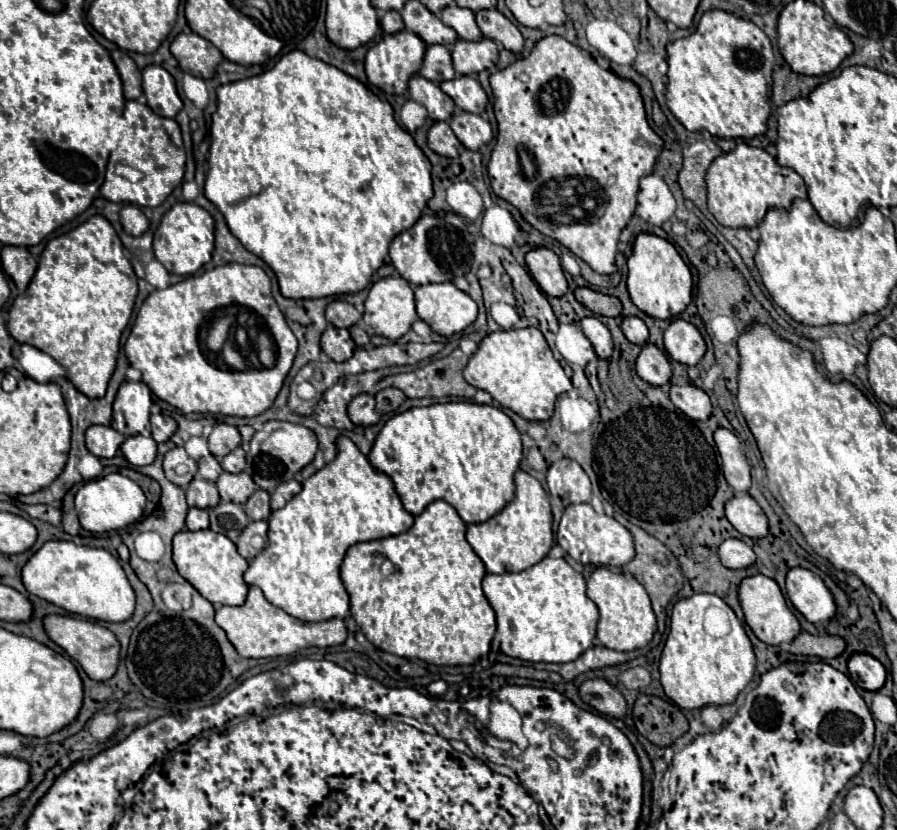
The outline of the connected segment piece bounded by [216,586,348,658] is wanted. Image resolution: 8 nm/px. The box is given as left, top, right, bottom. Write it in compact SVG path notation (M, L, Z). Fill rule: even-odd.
M250 586L248 598L242 606L220 606L216 610L216 624L228 634L228 640L234 644L240 656L244 658L272 658L272 656L288 656L302 648L318 646L338 646L346 640L346 626L340 618L330 618L324 622L302 622L298 618L288 616L284 610L270 604L262 590Z

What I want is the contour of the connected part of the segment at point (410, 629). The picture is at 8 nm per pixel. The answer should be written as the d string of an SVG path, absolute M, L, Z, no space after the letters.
M432 502L420 516L416 516L414 526L404 534L354 544L346 552L340 576L350 594L350 614L376 648L394 656L408 660L420 658L438 666L474 664L489 653L496 634L496 616L482 592L486 568L466 542L466 524L462 522L460 528L460 516L448 502Z

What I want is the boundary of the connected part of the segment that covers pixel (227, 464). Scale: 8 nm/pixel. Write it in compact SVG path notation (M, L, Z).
M242 448L232 450L228 456L224 456L224 458L220 460L220 464L222 464L222 468L224 468L226 472L244 472L244 468L246 468L244 450L242 450Z

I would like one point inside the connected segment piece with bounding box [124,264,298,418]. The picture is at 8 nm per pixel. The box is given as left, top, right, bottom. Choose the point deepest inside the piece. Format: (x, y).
(163, 344)

